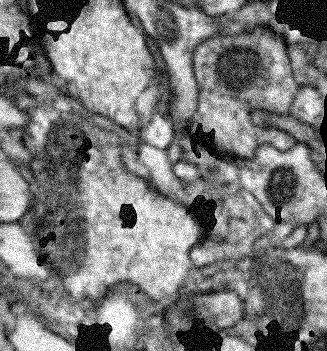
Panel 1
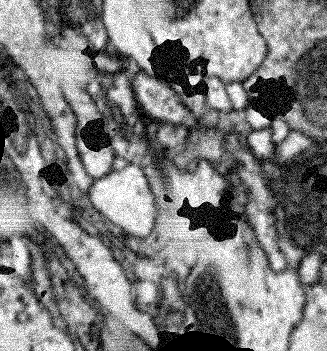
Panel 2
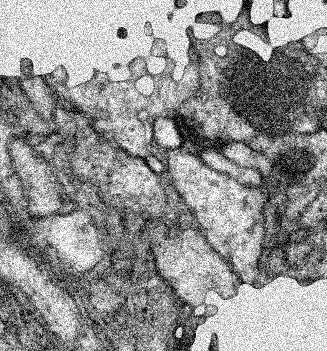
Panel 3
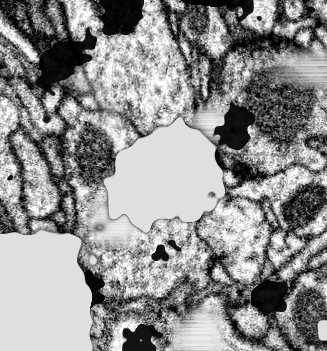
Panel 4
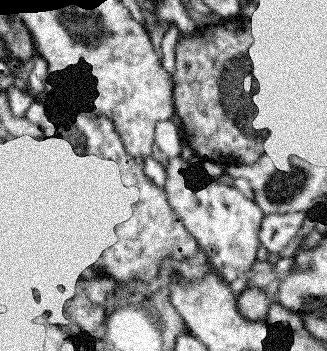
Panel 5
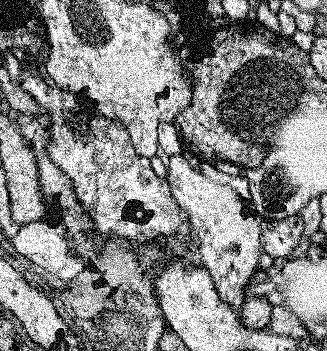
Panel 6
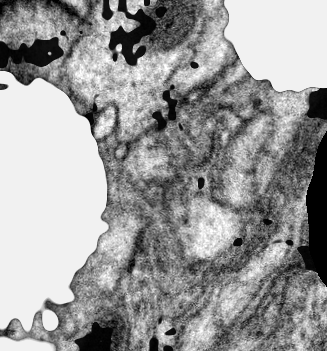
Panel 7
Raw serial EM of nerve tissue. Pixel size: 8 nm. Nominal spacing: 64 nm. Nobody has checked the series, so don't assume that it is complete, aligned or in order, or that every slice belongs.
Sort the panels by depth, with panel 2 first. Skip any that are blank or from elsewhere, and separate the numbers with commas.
2, 7, 3, 6, 5, 4, 1

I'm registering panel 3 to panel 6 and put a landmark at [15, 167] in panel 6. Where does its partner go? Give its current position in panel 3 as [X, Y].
[26, 176]

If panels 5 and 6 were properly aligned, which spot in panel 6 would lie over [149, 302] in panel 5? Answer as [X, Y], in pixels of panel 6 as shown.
[140, 302]

